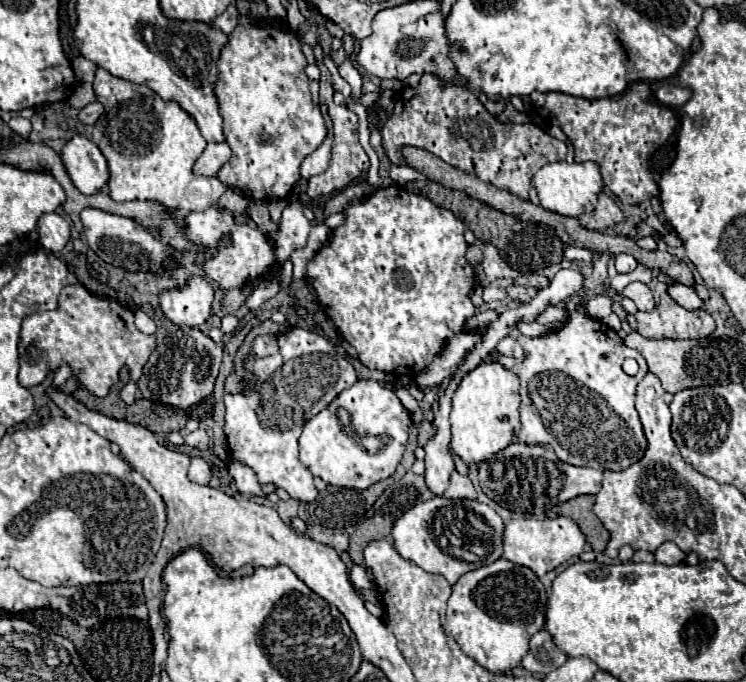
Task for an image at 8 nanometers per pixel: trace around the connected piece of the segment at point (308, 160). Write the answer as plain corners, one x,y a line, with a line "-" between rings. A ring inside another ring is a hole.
320,104
320,108
322,108
324,118
326,118
326,124
328,124
328,136
326,136
324,144
322,144
318,150
314,150
310,156
304,158
304,162
302,162
302,166
300,166
300,174
302,174
302,178
306,178
306,180
312,178
312,176
316,176
316,174
322,174
322,172
328,168
328,160
330,160
330,148
332,148
332,122
330,122
330,118
328,118
326,106

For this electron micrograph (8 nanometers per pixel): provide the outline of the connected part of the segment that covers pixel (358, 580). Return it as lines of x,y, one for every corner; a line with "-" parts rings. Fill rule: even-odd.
352,566
350,570
350,580
352,584
362,590
362,588
374,588
374,580
372,580
372,574
364,568
364,566

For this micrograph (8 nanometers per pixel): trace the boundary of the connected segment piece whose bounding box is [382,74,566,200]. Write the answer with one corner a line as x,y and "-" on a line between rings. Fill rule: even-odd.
424,74
416,88
400,92
394,114
382,128
382,146
392,164
402,164
402,148
426,148
444,162
478,176
496,188
508,190
522,200
528,200
532,178
538,168
548,162
566,158
566,144
534,124
502,124
492,118
472,90
460,86
442,86
432,74

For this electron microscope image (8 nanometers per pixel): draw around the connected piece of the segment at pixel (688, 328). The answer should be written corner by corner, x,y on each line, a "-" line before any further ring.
666,292
652,312
636,312
638,332
654,340
686,340
686,338
706,338
716,330
714,318
698,308
686,310
678,306

